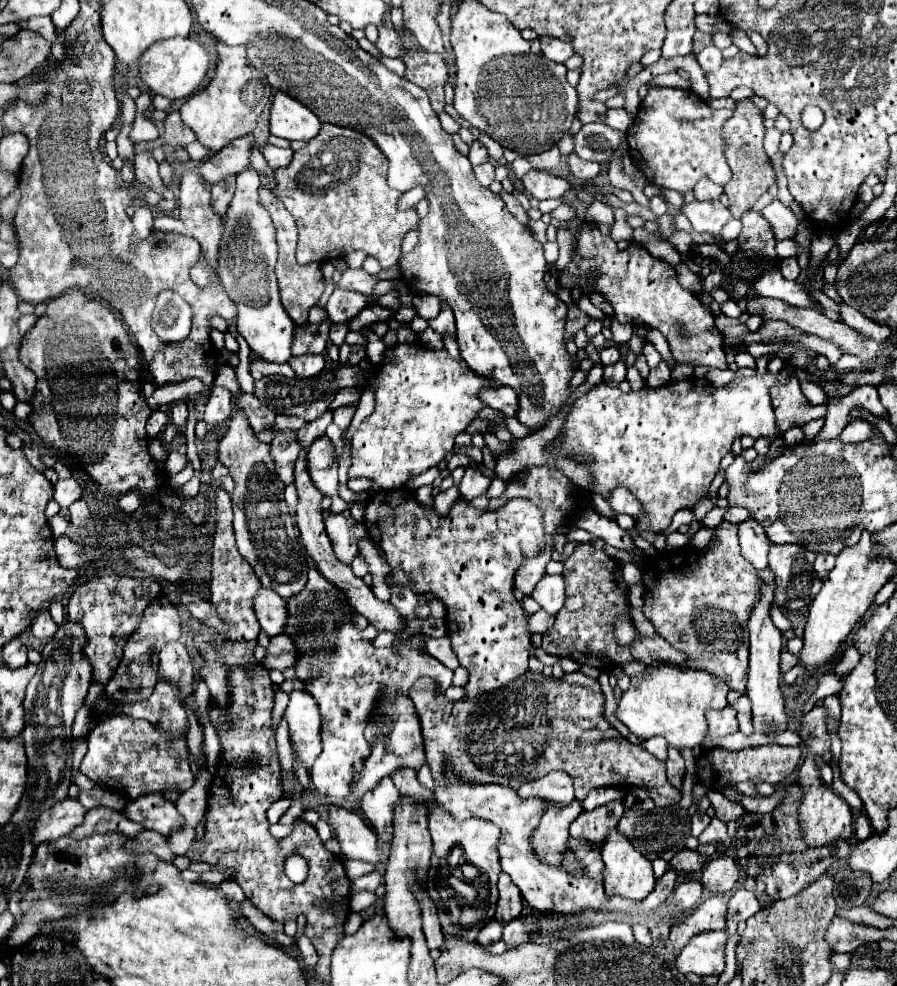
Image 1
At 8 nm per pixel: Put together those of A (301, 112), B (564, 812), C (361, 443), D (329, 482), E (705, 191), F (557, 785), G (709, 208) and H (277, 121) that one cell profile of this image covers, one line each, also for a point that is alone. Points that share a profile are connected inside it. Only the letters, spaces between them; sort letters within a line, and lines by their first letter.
A H
B
C
D
E
F
G

